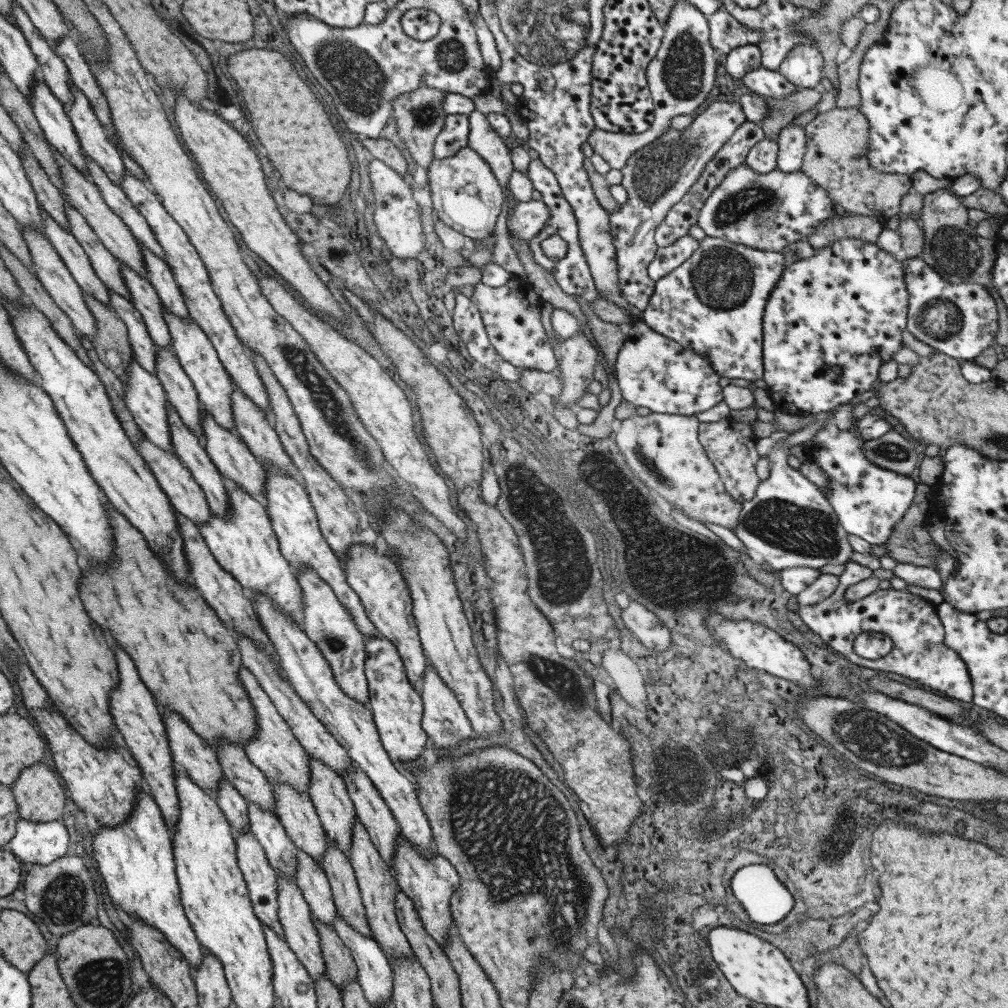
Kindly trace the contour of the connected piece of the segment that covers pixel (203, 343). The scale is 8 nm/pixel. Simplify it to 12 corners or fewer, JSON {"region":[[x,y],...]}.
{"region":[[165,307],[171,350],[202,407],[234,431],[234,384],[193,320]]}

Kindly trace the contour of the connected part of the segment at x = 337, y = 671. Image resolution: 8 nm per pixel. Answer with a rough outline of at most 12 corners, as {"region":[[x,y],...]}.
{"region":[[315,570],[297,572],[303,631],[336,682],[369,700],[366,638]]}

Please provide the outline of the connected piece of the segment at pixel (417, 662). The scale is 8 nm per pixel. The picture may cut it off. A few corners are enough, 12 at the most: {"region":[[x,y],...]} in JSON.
{"region":[[350,546],[348,585],[394,643],[421,694],[428,666],[405,578],[376,548]]}

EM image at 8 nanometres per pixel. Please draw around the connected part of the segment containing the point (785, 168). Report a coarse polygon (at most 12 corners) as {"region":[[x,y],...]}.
{"region":[[805,127],[780,131],[776,170],[801,170],[807,147]]}

